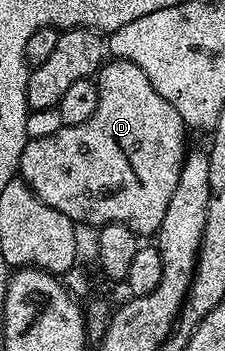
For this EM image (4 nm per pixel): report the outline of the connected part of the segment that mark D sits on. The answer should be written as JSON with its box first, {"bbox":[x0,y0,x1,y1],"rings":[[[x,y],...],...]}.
{"bbox":[19,60,184,235],"rings":[[[109,60],[99,70],[95,82],[98,87],[98,111],[94,111],[86,123],[64,125],[46,139],[29,140],[22,151],[19,176],[28,184],[30,191],[46,203],[46,207],[62,211],[62,215],[81,226],[99,227],[118,223],[137,235],[155,234],[162,223],[162,215],[166,215],[170,195],[174,195],[174,187],[178,185],[180,164],[184,162],[184,120],[170,103],[166,103],[166,99],[162,99],[162,95],[158,95],[158,91],[154,91],[142,67],[134,63]]]}

